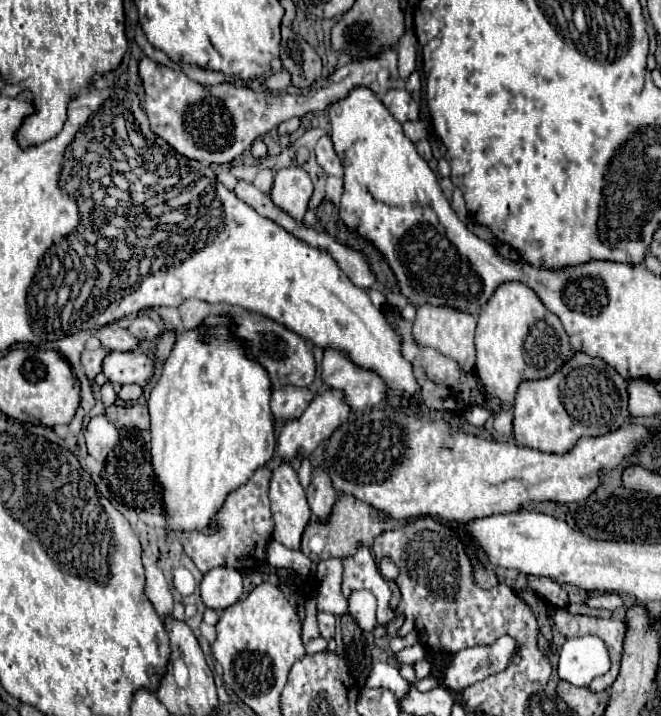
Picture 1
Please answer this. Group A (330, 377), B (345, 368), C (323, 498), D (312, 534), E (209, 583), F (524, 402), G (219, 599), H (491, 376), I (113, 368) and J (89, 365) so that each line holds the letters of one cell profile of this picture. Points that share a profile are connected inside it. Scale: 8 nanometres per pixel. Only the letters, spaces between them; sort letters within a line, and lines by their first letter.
A B
C
D
E G
F
H
I
J

